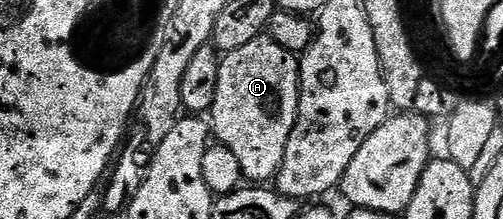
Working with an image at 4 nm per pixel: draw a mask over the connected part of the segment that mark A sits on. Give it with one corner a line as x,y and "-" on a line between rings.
269,36
249,40
245,48
223,54
217,76
217,96
209,111
209,125
218,145
229,148
241,164
244,179
251,184
267,184
274,179
285,156
285,144
299,115
299,58

